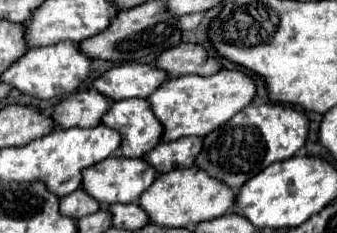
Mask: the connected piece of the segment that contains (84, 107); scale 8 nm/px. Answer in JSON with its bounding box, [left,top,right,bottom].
[53,90,111,128]

